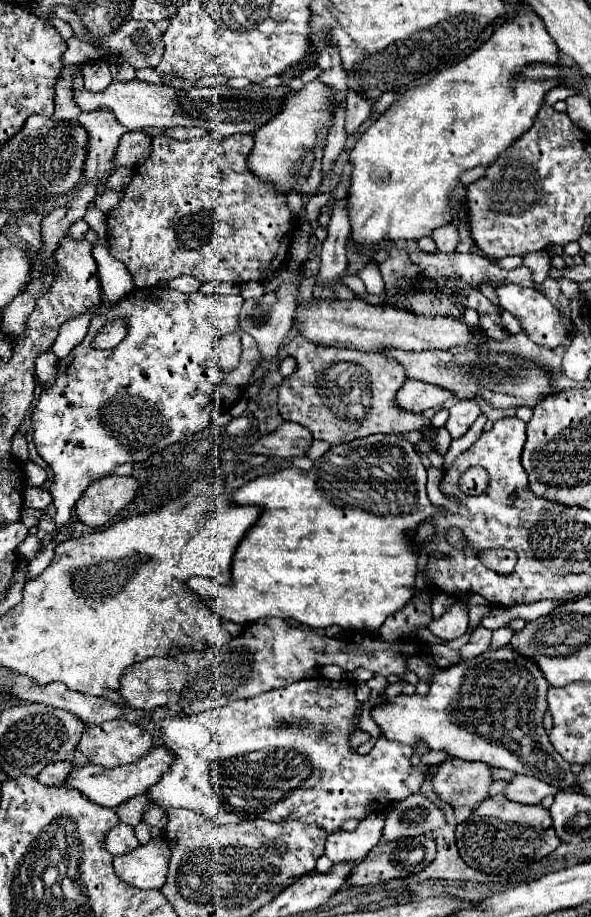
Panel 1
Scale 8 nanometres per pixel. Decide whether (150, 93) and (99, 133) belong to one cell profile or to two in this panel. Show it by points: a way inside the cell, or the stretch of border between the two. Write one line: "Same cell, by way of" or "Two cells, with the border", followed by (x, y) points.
Two cells, with the border (81, 113), (95, 112), (96, 110), (109, 110), (116, 117), (116, 120), (127, 131)

